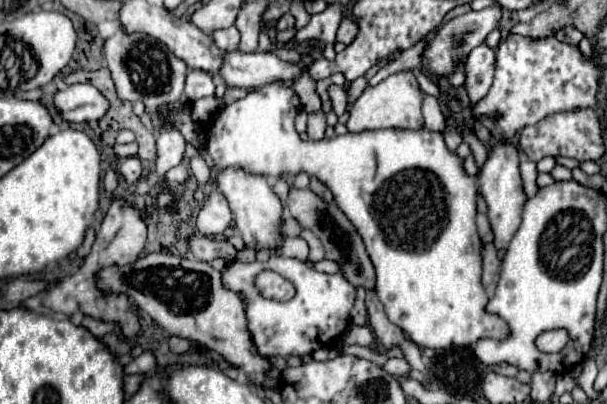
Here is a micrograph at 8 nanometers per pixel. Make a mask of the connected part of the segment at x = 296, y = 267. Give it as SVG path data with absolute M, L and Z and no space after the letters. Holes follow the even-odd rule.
M272 254L266 262L238 262L232 260L222 272L222 284L226 290L242 294L244 310L248 320L248 332L254 340L256 350L262 356L306 356L320 348L336 346L334 342L346 332L350 326L350 310L354 306L356 288L350 282L344 282L340 274L322 274L314 268L308 268L302 260L282 258ZM262 270L274 270L296 286L296 296L288 302L276 304L274 300L262 298L252 280Z

